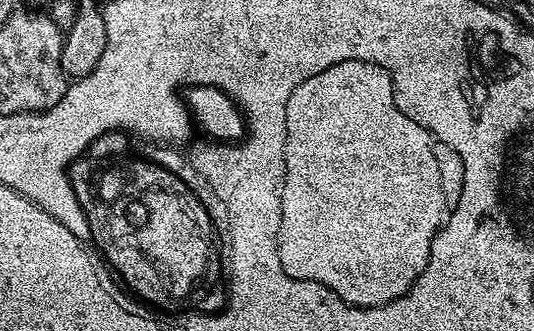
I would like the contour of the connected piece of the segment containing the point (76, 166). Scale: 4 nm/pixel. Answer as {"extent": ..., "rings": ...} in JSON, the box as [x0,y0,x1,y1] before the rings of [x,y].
{"extent":[69,131,227,314],"rings":[[[120,131],[98,136],[88,146],[86,158],[74,160],[69,169],[71,185],[77,202],[81,205],[88,203],[87,183],[111,183],[108,192],[96,194],[95,208],[86,209],[87,226],[90,235],[95,235],[95,240],[99,243],[98,251],[113,269],[114,275],[136,297],[139,295],[141,299],[148,300],[159,308],[168,308],[171,312],[214,314],[220,311],[227,303],[225,272],[221,267],[220,253],[219,256],[215,253],[215,236],[211,233],[211,216],[207,213],[206,206],[191,193],[189,185],[183,184],[181,177],[166,172],[159,164],[150,164],[147,160],[127,160],[124,164],[118,164],[117,161],[110,160],[107,151],[110,148],[125,147],[127,140],[128,137]]]}

